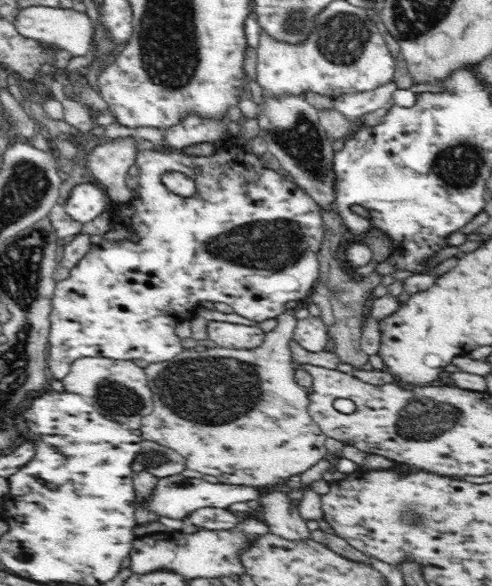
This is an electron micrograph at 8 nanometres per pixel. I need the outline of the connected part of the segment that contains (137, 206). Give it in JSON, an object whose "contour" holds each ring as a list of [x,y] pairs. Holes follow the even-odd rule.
{"contour":[[[188,115],[180,124],[167,129],[161,130],[164,141],[160,146],[164,146],[170,150],[168,153],[163,151],[139,150],[136,154],[135,164],[140,168],[138,180],[138,196],[135,197],[134,203],[116,203],[110,209],[113,216],[114,224],[121,223],[127,227],[131,227],[133,231],[139,233],[139,242],[131,242],[130,240],[105,240],[102,235],[91,235],[91,250],[81,258],[80,262],[70,270],[70,276],[65,280],[56,283],[52,302],[51,321],[49,330],[49,350],[47,352],[47,368],[50,378],[62,380],[70,371],[71,365],[79,357],[96,357],[101,356],[115,360],[132,360],[143,365],[148,363],[160,363],[175,358],[179,352],[184,350],[183,340],[175,334],[175,322],[183,320],[191,320],[195,314],[187,313],[185,310],[195,310],[199,306],[199,302],[209,300],[209,302],[225,302],[233,308],[235,314],[255,320],[261,323],[269,318],[278,317],[283,311],[287,310],[285,304],[287,302],[298,301],[301,304],[309,298],[310,291],[315,281],[320,276],[319,251],[323,242],[324,220],[321,214],[322,208],[302,189],[299,188],[290,178],[283,177],[282,173],[278,173],[272,169],[265,168],[259,160],[259,156],[252,153],[249,140],[240,140],[239,135],[231,136],[226,134],[227,126],[223,124],[221,119],[203,119],[197,115]],[[199,142],[211,142],[216,146],[215,153],[210,156],[190,156],[182,153],[183,148],[199,144]],[[166,172],[181,172],[195,181],[195,196],[191,198],[183,198],[178,194],[173,194],[163,184],[162,176]]]}

